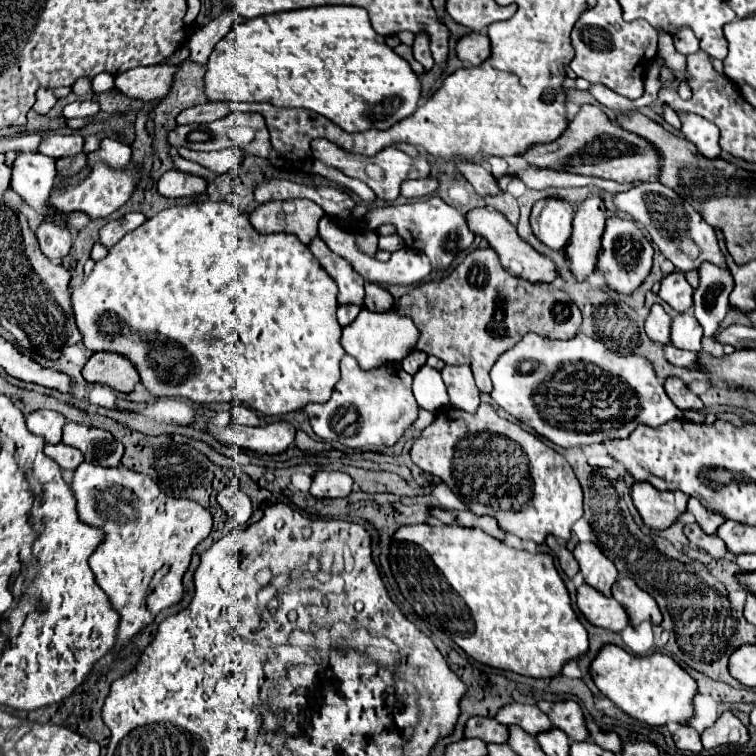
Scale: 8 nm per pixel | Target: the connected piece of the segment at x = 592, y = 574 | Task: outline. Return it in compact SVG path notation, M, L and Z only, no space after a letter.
M579 542L573 554L575 560L579 562L585 582L591 584L601 594L611 596L611 588L619 578L615 564L593 542Z

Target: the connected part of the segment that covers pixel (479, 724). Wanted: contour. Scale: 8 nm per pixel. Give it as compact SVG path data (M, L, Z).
M473 716L465 724L465 736L467 738L481 738L483 742L499 742L503 744L505 738L509 738L507 726L499 724L495 718L483 718L483 716Z

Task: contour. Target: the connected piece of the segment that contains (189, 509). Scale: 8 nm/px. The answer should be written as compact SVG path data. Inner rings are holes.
M83 462L73 472L71 490L77 500L79 520L105 534L89 558L89 568L95 574L97 586L107 594L113 610L119 614L117 640L109 652L109 656L117 656L135 634L153 624L161 610L183 598L181 580L195 546L211 532L211 514L193 500L163 494L149 476L125 466L105 468ZM163 566L169 566L169 570L161 584L151 590L151 580Z

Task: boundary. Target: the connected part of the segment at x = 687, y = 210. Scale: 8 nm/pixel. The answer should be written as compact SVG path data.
M639 182L637 186L625 190L625 192L617 192L613 194L613 204L629 214L637 224L641 224L649 234L653 244L661 250L661 254L665 258L669 258L677 270L697 270L699 264L703 260L711 260L711 262L725 262L723 252L717 246L717 236L713 232L713 228L701 218L701 214L689 204L685 202L677 192L673 192L671 188L663 186L661 182Z

